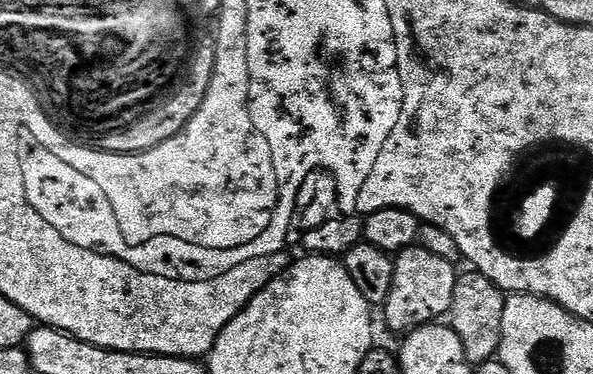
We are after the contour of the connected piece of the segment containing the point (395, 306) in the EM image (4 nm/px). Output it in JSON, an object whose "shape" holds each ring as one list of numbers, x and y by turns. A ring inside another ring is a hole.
{"shape":[[422,247,403,248,401,252,395,253,394,282,390,286,387,302,382,306,385,322,399,334,407,334,414,328,421,328,424,324,447,317,452,311,457,275,455,263]]}

